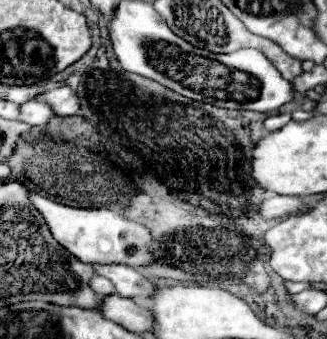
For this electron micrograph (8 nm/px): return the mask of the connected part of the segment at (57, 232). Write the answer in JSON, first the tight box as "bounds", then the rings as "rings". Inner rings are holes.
{"bounds":[29,191,153,267],"rings":[[[29,191],[29,199],[35,205],[35,209],[43,215],[53,239],[83,263],[125,263],[131,267],[141,267],[149,263],[149,259],[153,259],[149,251],[149,231],[145,231],[145,227],[141,227],[139,223],[129,221],[115,209],[67,207],[49,201],[47,197],[35,191]]]}

